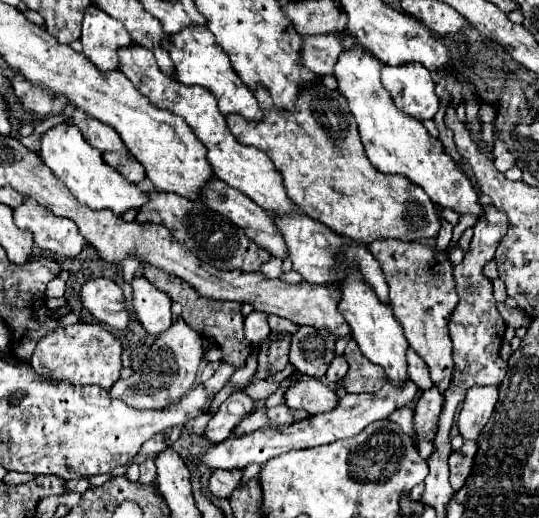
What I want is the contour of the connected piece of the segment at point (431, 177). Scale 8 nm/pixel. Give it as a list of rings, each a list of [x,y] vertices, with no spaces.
[[[348,48],[334,66],[338,92],[346,96],[348,108],[356,118],[358,132],[370,162],[384,174],[404,174],[426,190],[432,202],[442,208],[454,208],[460,214],[482,214],[478,204],[478,192],[460,166],[444,152],[438,138],[432,138],[428,130],[408,114],[400,112],[392,102],[388,90],[380,82],[380,60],[368,54],[364,48]]]

